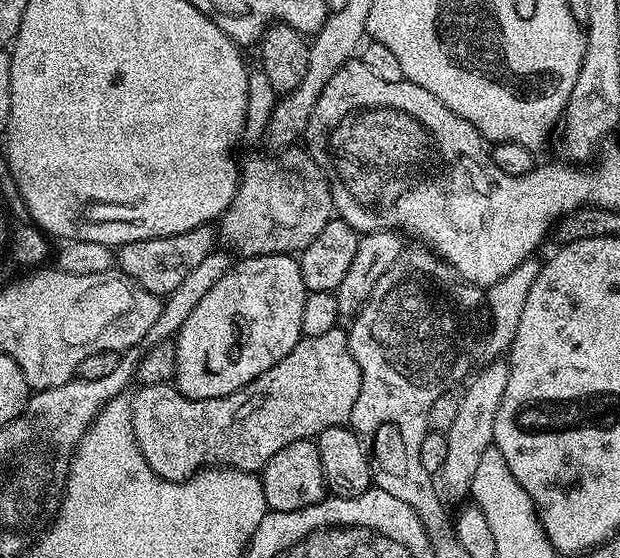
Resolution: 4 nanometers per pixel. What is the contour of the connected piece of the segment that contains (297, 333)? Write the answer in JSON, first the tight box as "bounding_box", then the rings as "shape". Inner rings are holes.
{"bounding_box":[174,254,309,400],"shape":[[[266,254],[237,259],[228,273],[191,311],[174,337],[174,387],[191,400],[209,400],[234,394],[274,362],[292,355],[304,336],[302,306],[309,291],[302,282],[300,261],[292,254]]]}

